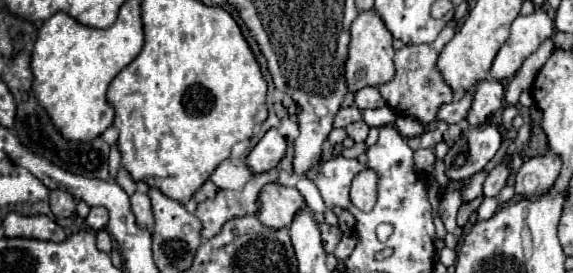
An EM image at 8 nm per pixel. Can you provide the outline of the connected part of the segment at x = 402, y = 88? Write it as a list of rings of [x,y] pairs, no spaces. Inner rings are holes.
[[[450,20],[442,32],[438,34],[438,38],[432,44],[418,44],[418,46],[404,46],[396,52],[394,56],[394,64],[396,64],[396,76],[386,82],[376,86],[378,92],[382,94],[382,98],[386,100],[386,104],[398,114],[398,116],[408,116],[408,118],[416,118],[422,124],[434,124],[436,122],[436,114],[440,110],[442,104],[452,102],[452,90],[446,86],[446,82],[440,78],[438,70],[436,70],[436,58],[440,54],[440,48],[444,48],[454,34],[458,32],[458,24],[454,20]]]

